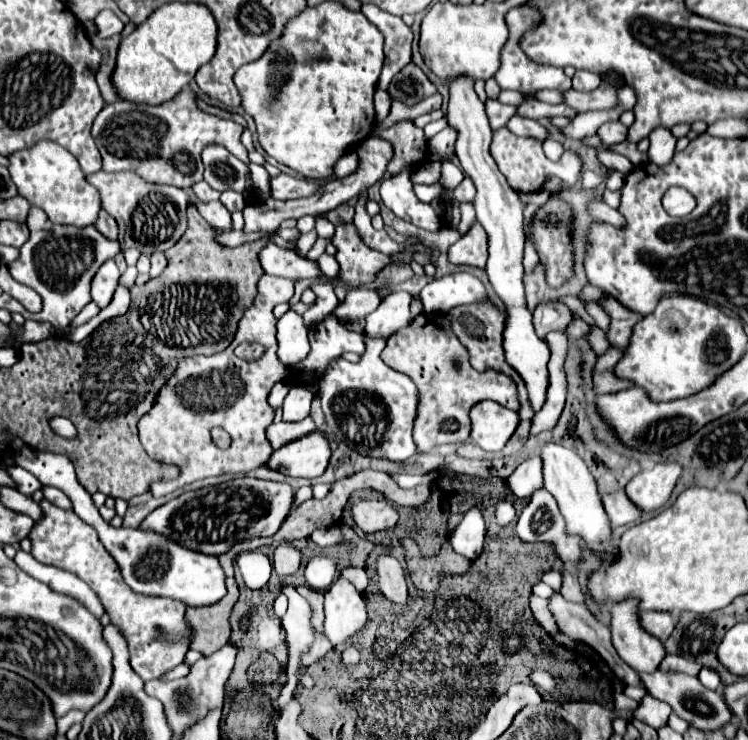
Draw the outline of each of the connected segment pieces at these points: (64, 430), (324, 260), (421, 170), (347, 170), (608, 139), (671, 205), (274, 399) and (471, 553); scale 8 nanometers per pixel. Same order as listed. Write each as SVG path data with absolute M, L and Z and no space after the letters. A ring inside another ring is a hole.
M51 417L49 425L51 425L51 429L57 435L61 435L65 439L75 439L77 437L77 427L69 419L65 419L65 417Z
M323 253L317 261L319 261L321 271L323 271L327 277L337 277L337 275L339 275L339 263L337 263L337 259L335 259L335 257L331 257L331 255Z
M431 162L420 166L412 175L411 180L414 184L434 184L439 182L441 177L441 163Z
M351 149L351 151L347 151L345 155L343 155L343 159L339 159L334 166L334 175L336 177L345 177L351 174L358 165L358 155L355 149Z
M611 121L611 123L603 123L603 127L599 127L597 135L601 139L603 145L615 145L615 143L623 143L627 139L628 128L621 125L619 121Z
M669 187L663 195L663 207L673 217L683 217L695 209L695 199L683 187Z
M278 382L273 386L268 396L268 402L275 411L282 406L282 403L292 386L291 383L285 382Z
M471 507L459 525L451 531L449 541L453 543L453 549L467 559L475 559L481 549L483 549L483 539L485 539L485 523L479 507Z

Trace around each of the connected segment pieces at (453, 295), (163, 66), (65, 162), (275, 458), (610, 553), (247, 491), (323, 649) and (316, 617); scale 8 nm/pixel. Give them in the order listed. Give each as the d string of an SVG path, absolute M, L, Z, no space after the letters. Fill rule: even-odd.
M453 273L435 277L423 287L425 313L447 313L451 307L481 301L485 295L483 283L471 273Z
M179 1L159 7L145 23L137 25L137 29L131 35L121 39L117 51L117 65L111 75L111 83L119 99L131 103L147 103L147 105L161 105L173 99L195 77L197 69L211 59L217 43L215 37L217 37L217 25L207 7L199 3L179 3Z
M43 139L33 147L11 153L9 157L9 175L17 185L21 197L31 205L41 207L53 223L67 223L75 227L93 225L101 209L101 199L95 187L91 187L79 167L79 161L61 145Z
M313 431L303 439L295 439L285 447L275 449L265 467L283 471L291 477L313 479L323 475L329 457L331 457L329 441L323 437L323 433Z
M549 441L541 449L541 463L543 463L545 487L557 499L559 509L563 511L563 517L567 521L567 531L577 533L581 537L581 543L587 545L589 549L603 551L603 561L613 559L617 553L617 547L611 545L611 529L607 523L607 515L603 511L595 479L589 473L583 459L573 449L565 449L557 441Z
M243 477L215 487L183 493L157 507L139 527L143 531L159 533L187 549L219 557L235 545L235 535L237 543L253 537L271 537L287 517L291 503L293 489L289 485Z
M314 630L314 641L311 648L302 658L302 663L304 666L310 666L311 664L317 662L321 657L323 657L328 651L333 649L333 646L329 639L319 632Z
M299 585L299 587L295 587L295 589L297 589L297 593L299 593L301 597L305 597L307 603L311 605L311 623L315 625L317 631L323 633L323 593L311 589L309 585Z

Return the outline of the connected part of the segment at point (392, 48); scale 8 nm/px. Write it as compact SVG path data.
M363 5L361 13L383 33L385 37L385 63L379 77L379 89L387 89L389 81L393 79L397 71L403 69L403 65L411 63L411 41L413 33L411 29L401 21L401 17L395 17L391 13L381 11L375 5Z

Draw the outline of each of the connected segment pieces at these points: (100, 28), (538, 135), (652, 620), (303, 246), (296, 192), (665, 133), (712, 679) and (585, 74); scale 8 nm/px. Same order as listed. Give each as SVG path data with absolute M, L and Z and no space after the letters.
M101 11L95 19L95 25L97 25L97 35L105 39L123 31L123 21L113 11Z
M511 117L507 121L507 127L515 133L515 135L521 135L521 137L533 137L533 139L539 139L539 141L545 141L551 137L549 129L545 125L541 125L539 121L535 119L525 119L525 117Z
M643 611L639 613L639 621L641 627L649 635L655 635L659 641L665 641L677 623L673 613L663 613L663 611Z
M315 229L300 236L297 241L300 256L306 257L306 254L314 245L315 241L317 240L317 237L318 236Z
M285 173L271 179L273 199L279 199L279 201L289 201L289 199L297 199L297 197L309 197L309 195L317 193L321 187L323 187L323 183L291 177L291 175L285 175Z
M657 127L655 131L651 131L649 141L651 141L649 161L655 163L657 167L665 167L667 163L671 163L671 159L675 155L675 143L677 143L677 139L671 135L671 131Z
M703 667L703 669L701 669L701 673L699 673L699 681L701 681L701 683L703 683L703 687L707 687L707 689L717 689L717 687L719 687L719 683L721 683L719 675L717 675L715 671L707 669L707 667Z
M575 71L573 75L573 89L575 91L593 91L601 85L601 77L595 75L595 73L589 73L589 71Z

